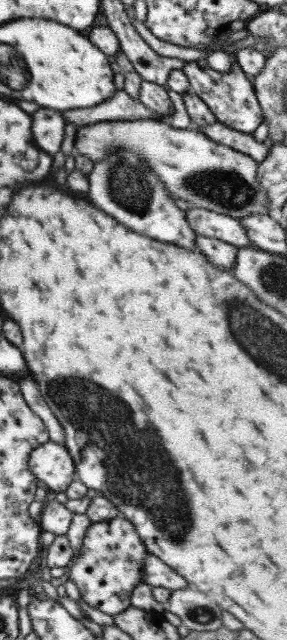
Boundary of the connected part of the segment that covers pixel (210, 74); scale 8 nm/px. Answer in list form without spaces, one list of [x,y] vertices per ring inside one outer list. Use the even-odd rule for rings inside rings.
[[[234,58],[231,60],[233,65],[227,73],[213,71],[205,61],[185,62],[182,70],[189,79],[190,90],[209,107],[218,123],[240,133],[253,134],[265,118],[258,103],[253,82],[251,83],[237,61]]]

